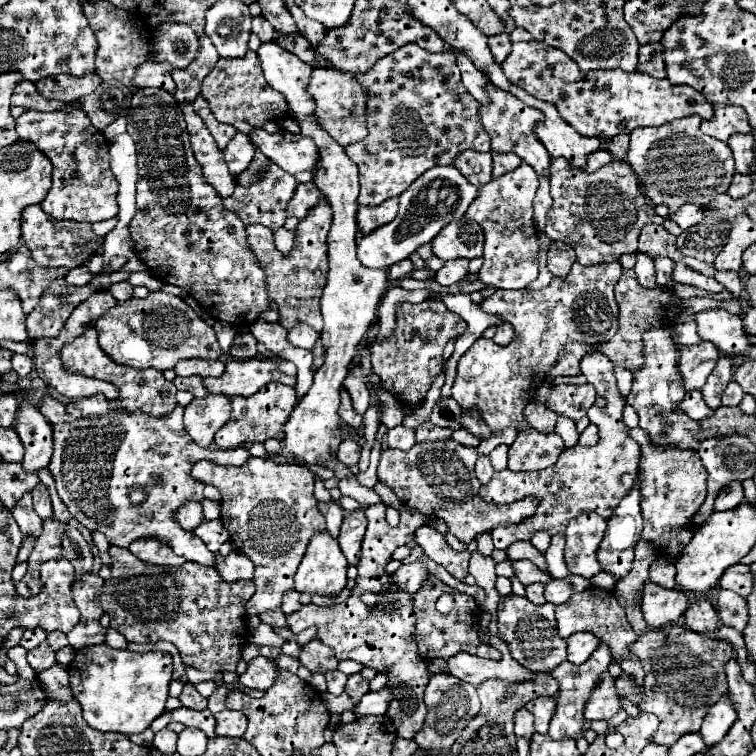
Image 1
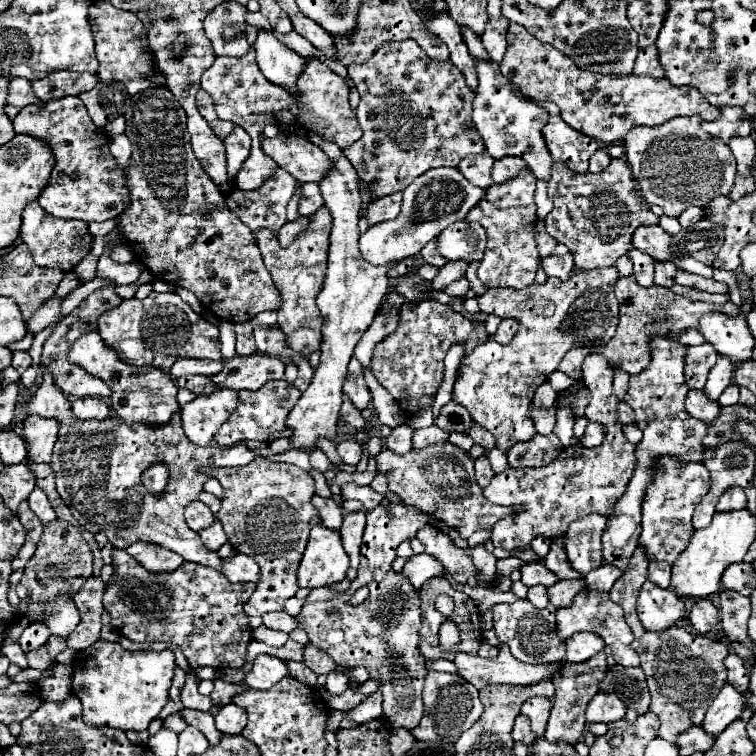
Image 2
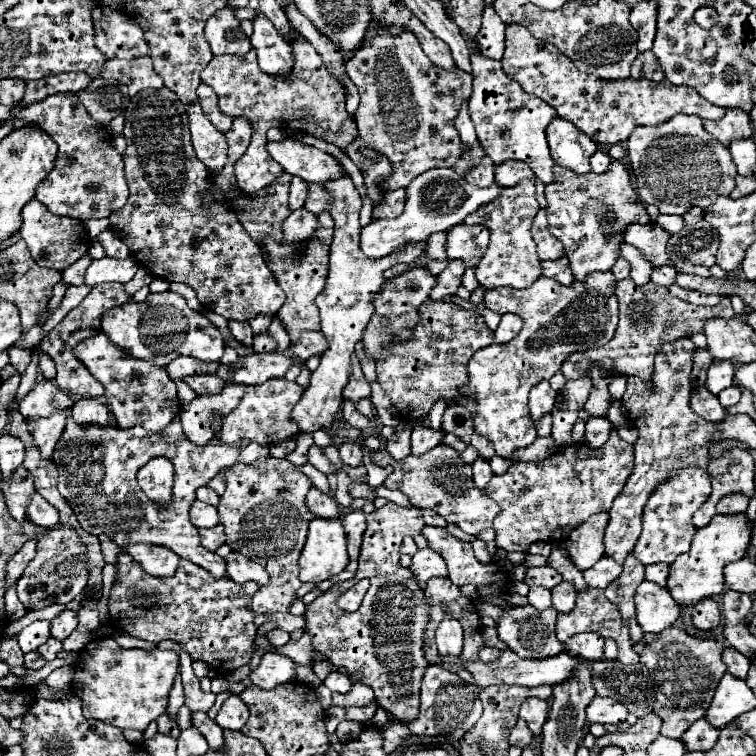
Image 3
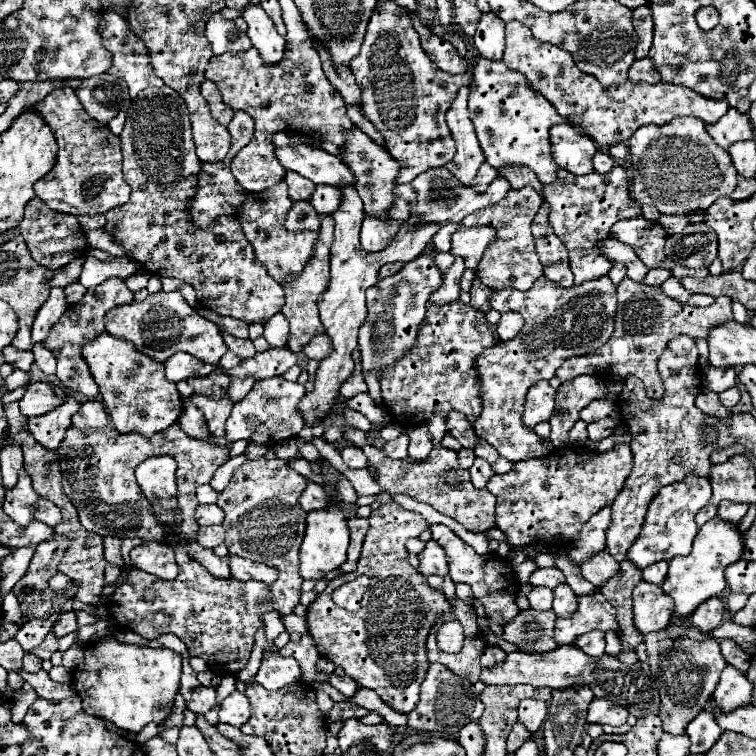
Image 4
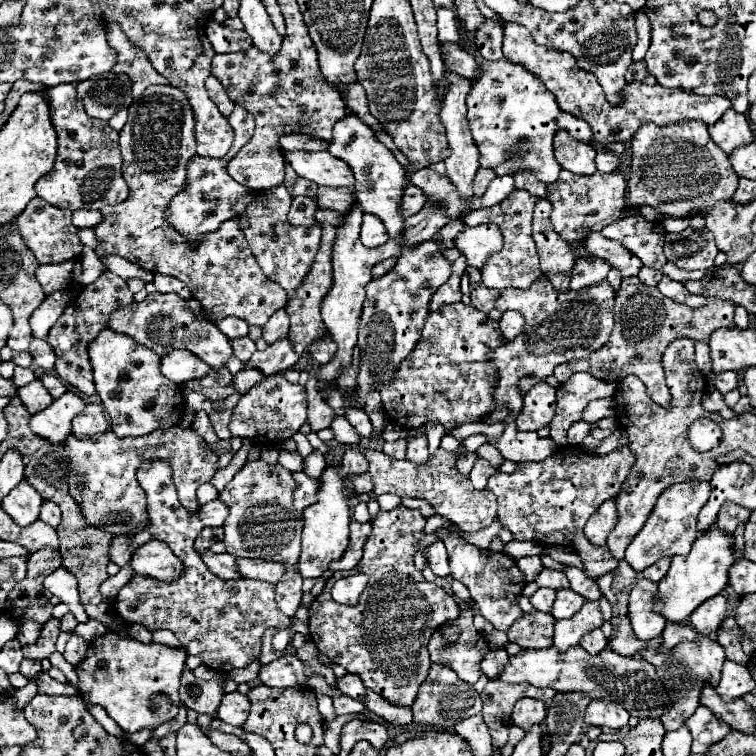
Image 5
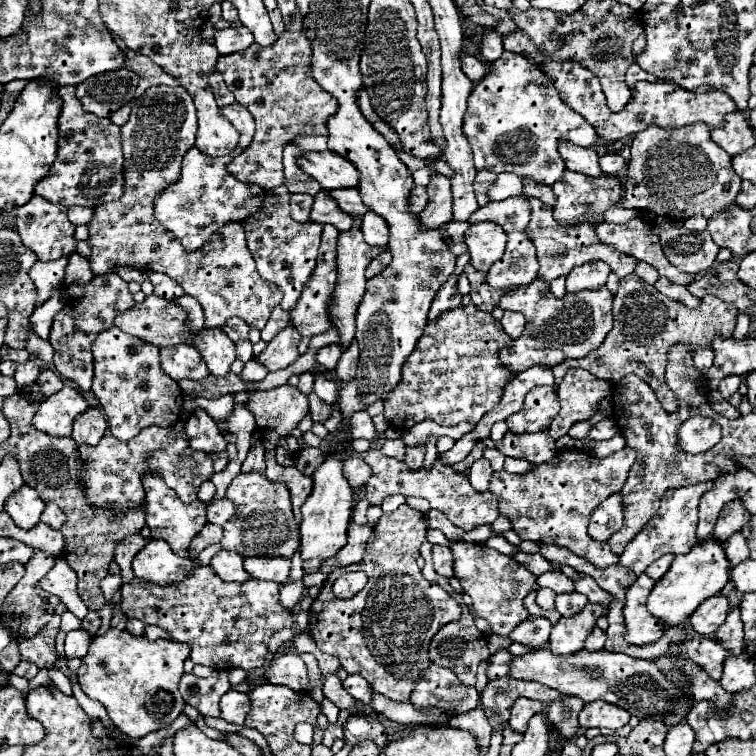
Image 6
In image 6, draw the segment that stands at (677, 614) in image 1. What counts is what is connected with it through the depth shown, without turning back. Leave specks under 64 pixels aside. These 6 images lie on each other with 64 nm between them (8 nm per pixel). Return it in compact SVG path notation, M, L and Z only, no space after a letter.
M640 574L638 580L628 588L626 592L626 606L624 606L624 618L626 618L626 640L630 644L652 644L664 634L664 624L656 616L652 616L646 610L646 598L654 588L654 580L646 574Z

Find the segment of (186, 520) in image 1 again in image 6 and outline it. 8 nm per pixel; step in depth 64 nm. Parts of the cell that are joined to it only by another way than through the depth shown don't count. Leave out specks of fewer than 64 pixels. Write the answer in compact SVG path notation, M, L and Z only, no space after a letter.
M214 500L206 506L206 520L210 524L216 524L216 526L224 526L232 514L236 512L236 506L230 502L230 500Z

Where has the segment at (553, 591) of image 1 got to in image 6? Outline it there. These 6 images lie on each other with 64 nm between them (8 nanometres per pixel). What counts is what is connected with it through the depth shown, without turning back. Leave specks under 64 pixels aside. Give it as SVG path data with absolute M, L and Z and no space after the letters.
M570 592L570 594L558 594L556 596L556 610L560 616L570 618L576 612L580 612L584 606L588 604L588 598L578 594L578 592Z

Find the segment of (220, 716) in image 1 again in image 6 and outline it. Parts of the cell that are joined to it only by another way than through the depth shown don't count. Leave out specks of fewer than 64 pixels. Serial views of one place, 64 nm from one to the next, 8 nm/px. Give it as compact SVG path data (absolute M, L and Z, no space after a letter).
M230 690L222 698L222 718L232 724L244 724L244 718L250 710L248 694L240 694L236 690Z

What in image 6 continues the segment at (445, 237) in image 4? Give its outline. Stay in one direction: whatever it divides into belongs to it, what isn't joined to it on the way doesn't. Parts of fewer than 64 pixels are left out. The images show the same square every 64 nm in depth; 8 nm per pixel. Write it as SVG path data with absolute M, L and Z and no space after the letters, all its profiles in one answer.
M452 220L450 224L444 226L444 234L446 234L448 242L462 242L464 232L466 232L468 228L470 228L468 222L456 222L456 220Z

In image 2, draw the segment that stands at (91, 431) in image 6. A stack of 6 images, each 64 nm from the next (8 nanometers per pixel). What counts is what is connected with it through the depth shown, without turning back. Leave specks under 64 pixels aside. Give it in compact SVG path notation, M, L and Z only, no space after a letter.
M78 398L72 402L72 414L80 420L104 420L110 414L110 406L104 398Z

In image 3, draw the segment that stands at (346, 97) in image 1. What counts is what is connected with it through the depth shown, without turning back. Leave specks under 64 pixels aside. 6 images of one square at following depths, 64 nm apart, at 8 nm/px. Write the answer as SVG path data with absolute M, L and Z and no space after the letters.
M300 34L296 36L292 48L296 62L294 70L286 78L274 78L264 74L258 68L254 48L246 56L226 54L212 58L212 62L200 74L202 82L216 92L220 112L232 118L246 118L252 124L252 142L246 154L234 166L236 184L242 192L256 192L274 182L282 174L282 168L270 160L270 154L266 154L268 128L276 126L292 132L306 132L312 134L314 138L336 144L340 150L344 150L358 136L356 122L352 114L346 112L344 86L324 68L320 54Z

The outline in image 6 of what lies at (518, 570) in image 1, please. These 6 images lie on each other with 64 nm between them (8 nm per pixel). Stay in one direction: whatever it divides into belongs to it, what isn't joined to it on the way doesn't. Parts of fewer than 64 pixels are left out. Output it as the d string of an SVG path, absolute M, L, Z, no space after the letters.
M558 570L544 572L542 576L536 578L536 582L538 582L538 586L542 586L542 588L550 588L550 590L554 590L556 594L562 594L562 592L574 592L574 582L572 582L568 576L564 576L562 572L558 572Z

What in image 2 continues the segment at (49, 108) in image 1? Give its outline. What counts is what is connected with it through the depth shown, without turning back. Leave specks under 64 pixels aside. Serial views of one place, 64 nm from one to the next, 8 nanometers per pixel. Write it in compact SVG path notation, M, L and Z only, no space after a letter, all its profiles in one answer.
M12 78L10 86L8 86L8 104L24 108L28 104L38 104L42 106L44 102L38 100L32 92L32 82L30 80L22 80L22 78Z

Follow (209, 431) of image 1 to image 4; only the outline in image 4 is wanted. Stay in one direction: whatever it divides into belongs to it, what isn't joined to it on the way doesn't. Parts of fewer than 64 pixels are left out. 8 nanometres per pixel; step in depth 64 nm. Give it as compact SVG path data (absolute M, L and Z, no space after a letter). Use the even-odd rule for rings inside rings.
M232 378L232 380L230 380L230 386L228 386L228 392L226 392L228 400L230 400L232 404L236 404L238 400L242 400L242 398L250 392L252 384L254 384L252 378L250 378L250 380L248 380L248 378ZM186 404L184 406L184 412L180 416L180 426L182 430L190 436L190 438L196 438L196 440L208 440L210 438L210 432L208 432L208 426L206 426L206 418L202 414L202 410L194 404Z

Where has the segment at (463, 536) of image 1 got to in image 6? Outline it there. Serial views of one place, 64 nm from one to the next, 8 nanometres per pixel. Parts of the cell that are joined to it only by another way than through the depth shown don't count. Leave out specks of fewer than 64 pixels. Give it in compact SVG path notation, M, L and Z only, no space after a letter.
M368 450L364 454L364 460L372 468L372 476L366 482L366 500L370 504L380 506L382 500L392 494L420 496L420 498L426 498L434 510L444 512L456 526L460 526L466 532L470 532L482 524L492 524L498 518L498 500L494 500L494 494L492 492L476 492L470 486L468 476L454 472L452 466L442 464L440 458L434 460L430 470L424 470L424 468L410 470L410 468L406 468L404 462L400 462L396 458L388 458L380 450Z

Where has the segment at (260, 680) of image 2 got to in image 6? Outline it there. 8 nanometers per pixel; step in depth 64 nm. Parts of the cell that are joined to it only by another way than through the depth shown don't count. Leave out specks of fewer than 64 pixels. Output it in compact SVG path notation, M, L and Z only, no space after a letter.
M284 652L276 656L268 668L264 668L264 678L270 684L288 686L292 690L308 690L306 664L296 652Z

